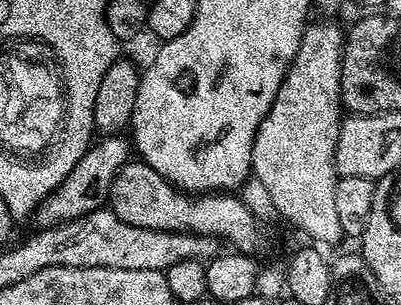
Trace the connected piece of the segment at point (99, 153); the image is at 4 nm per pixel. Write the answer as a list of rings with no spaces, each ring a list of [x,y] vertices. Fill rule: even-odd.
[[[125,135],[101,137],[72,166],[72,174],[52,194],[48,194],[38,203],[32,217],[39,229],[55,228],[58,224],[66,224],[70,220],[80,218],[92,210],[103,207],[110,199],[110,187],[116,174],[124,167],[132,156],[132,144]],[[99,143],[99,144],[98,144]]]

